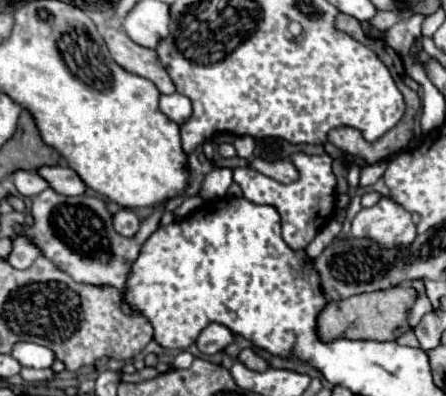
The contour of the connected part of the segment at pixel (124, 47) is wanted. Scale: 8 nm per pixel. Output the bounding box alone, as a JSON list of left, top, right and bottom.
[104,27,176,93]

